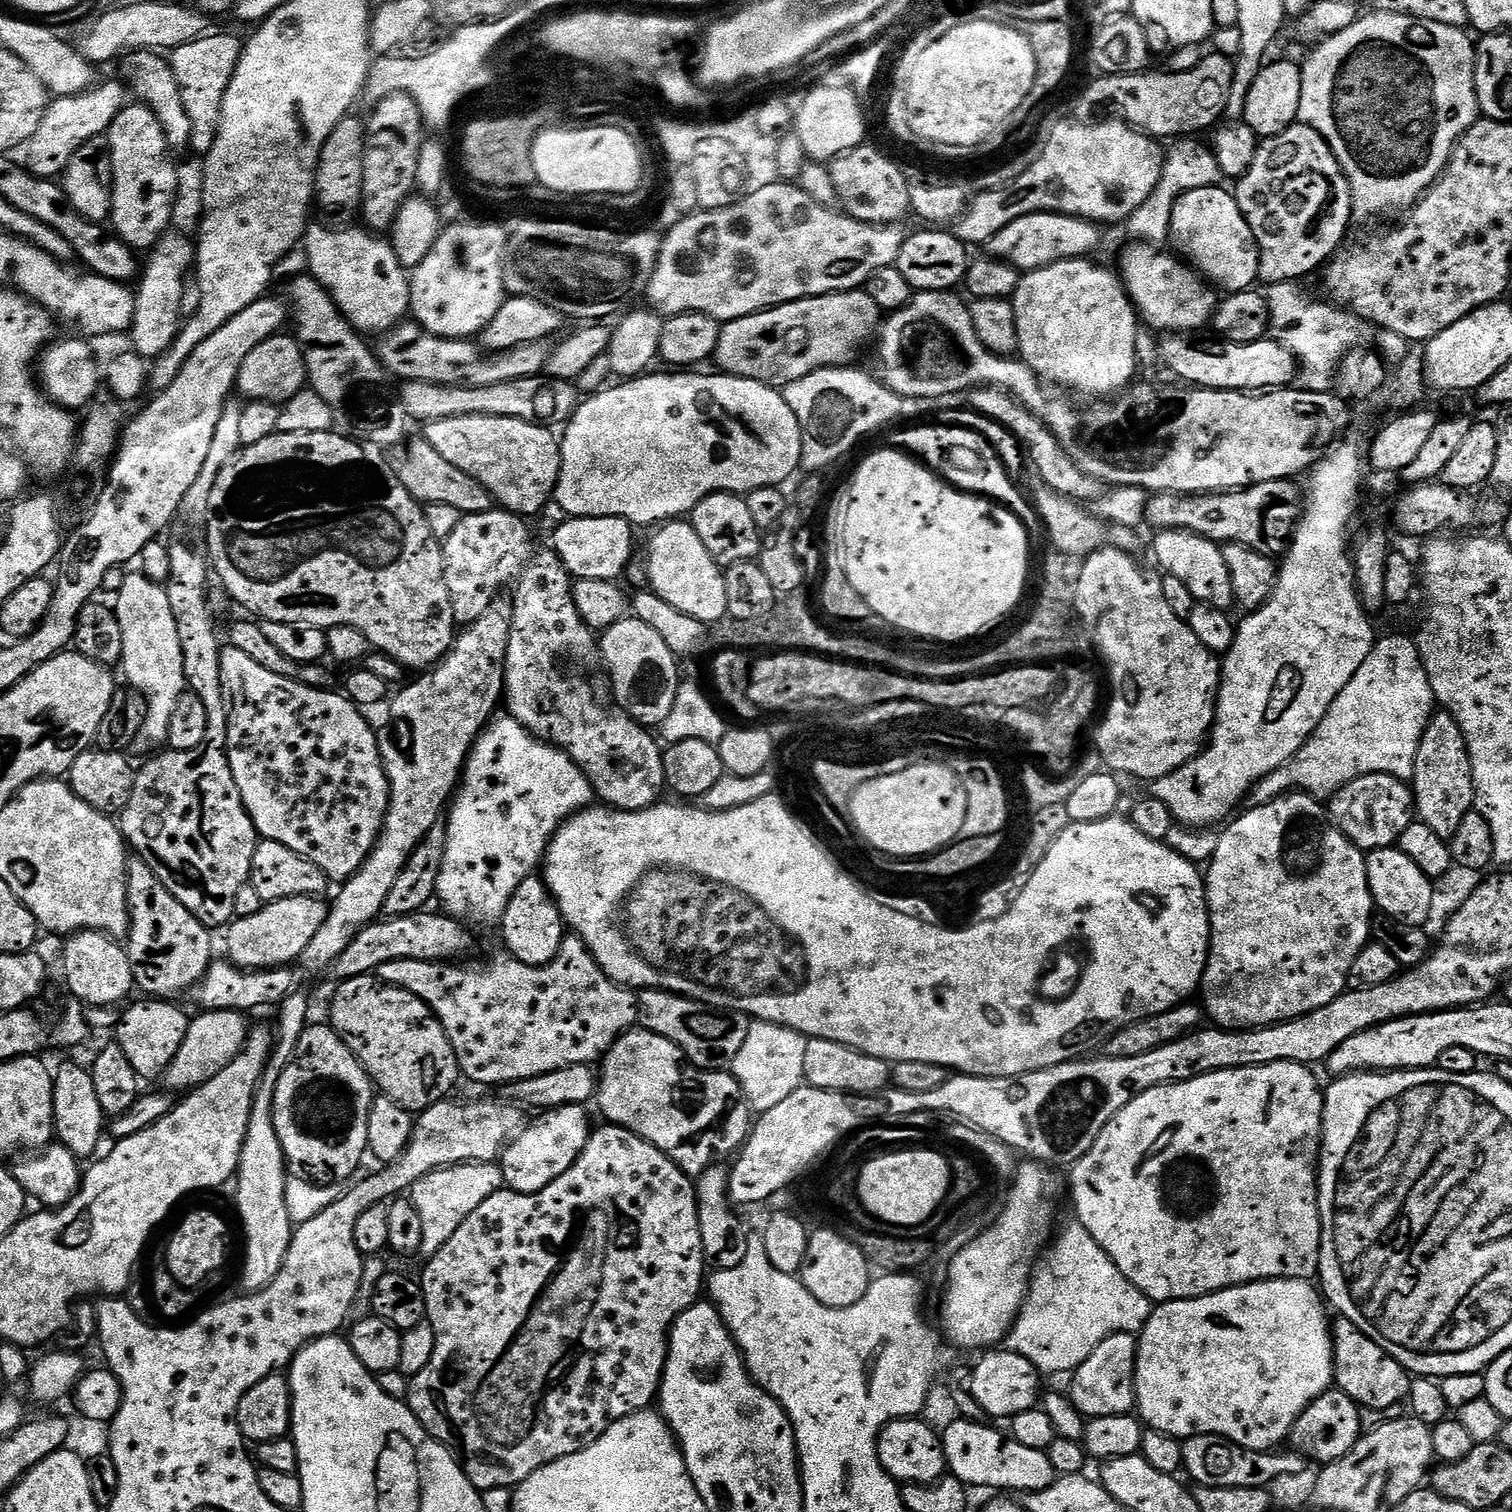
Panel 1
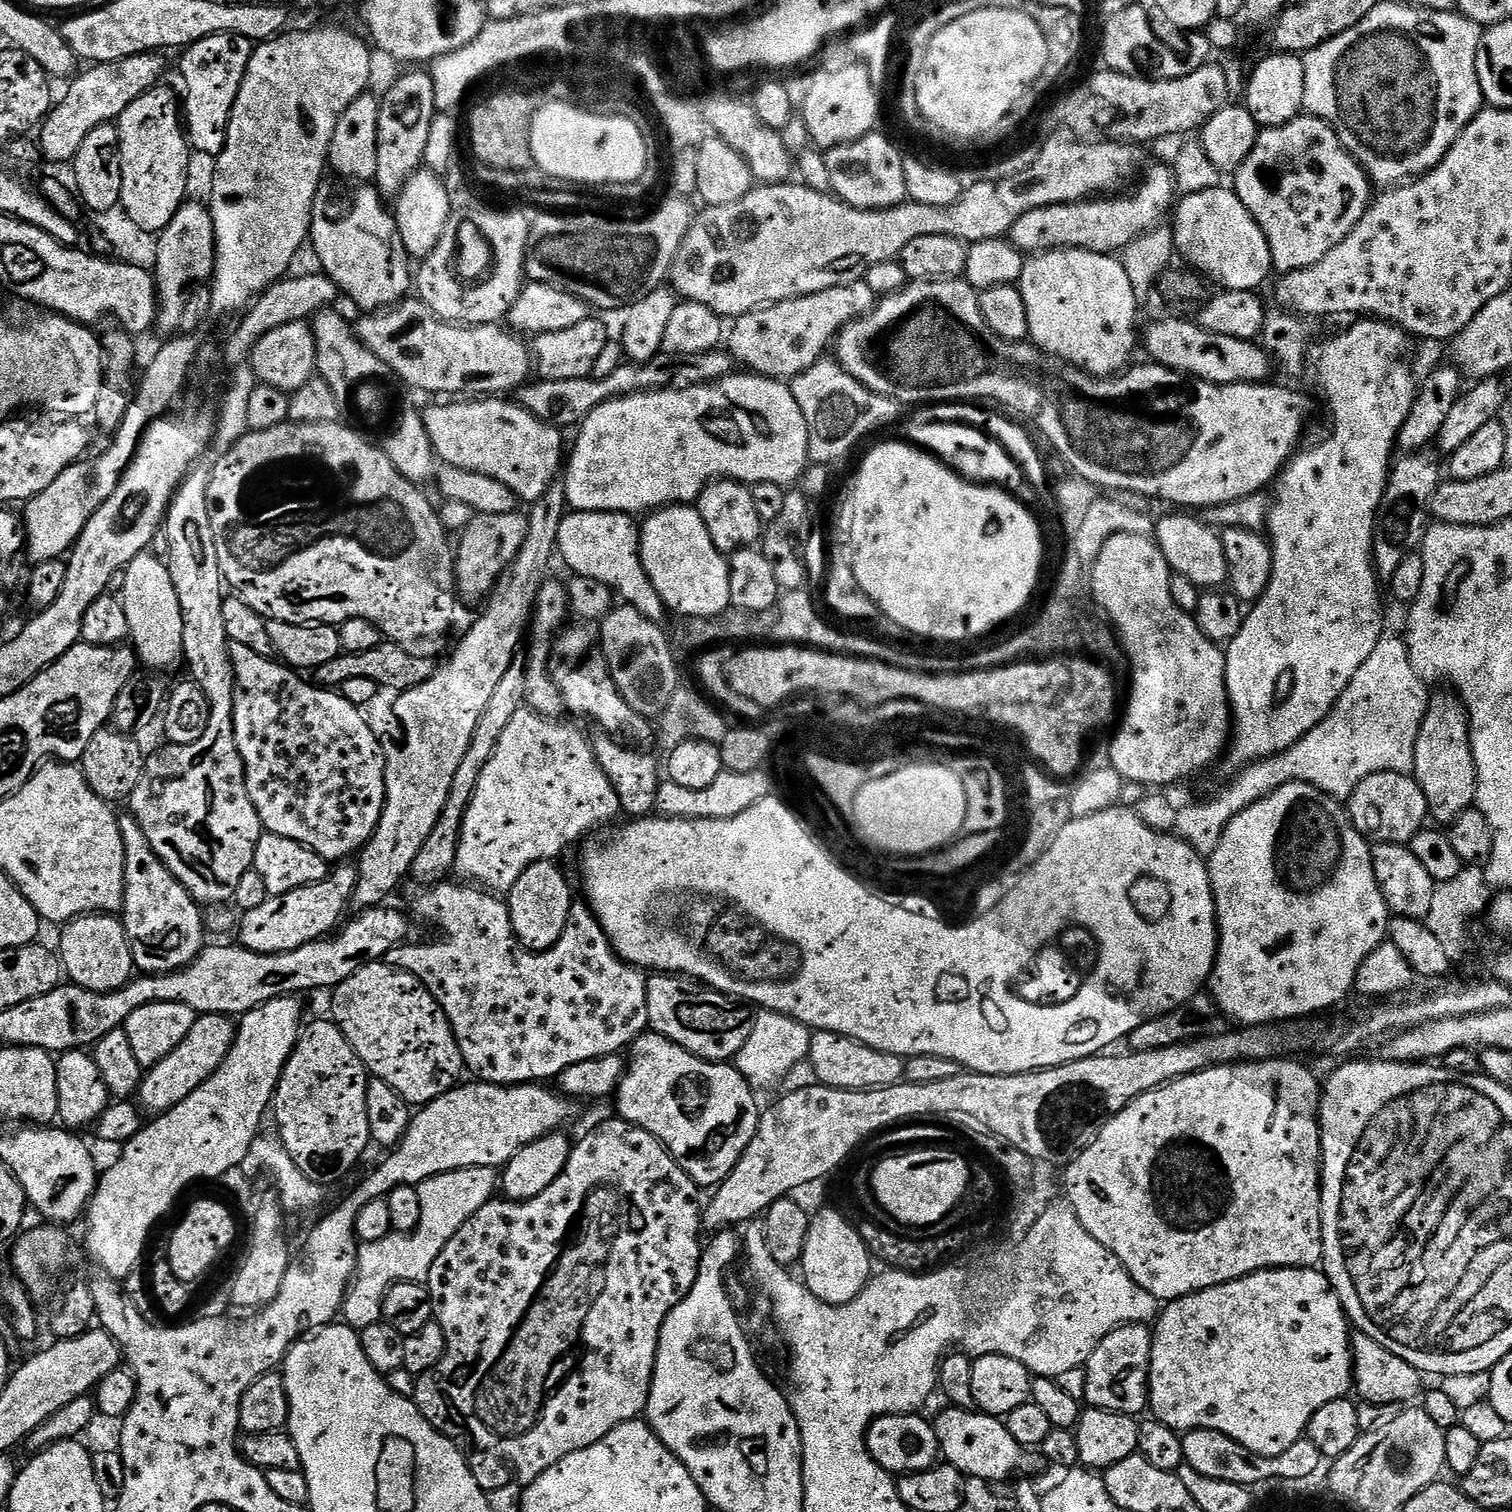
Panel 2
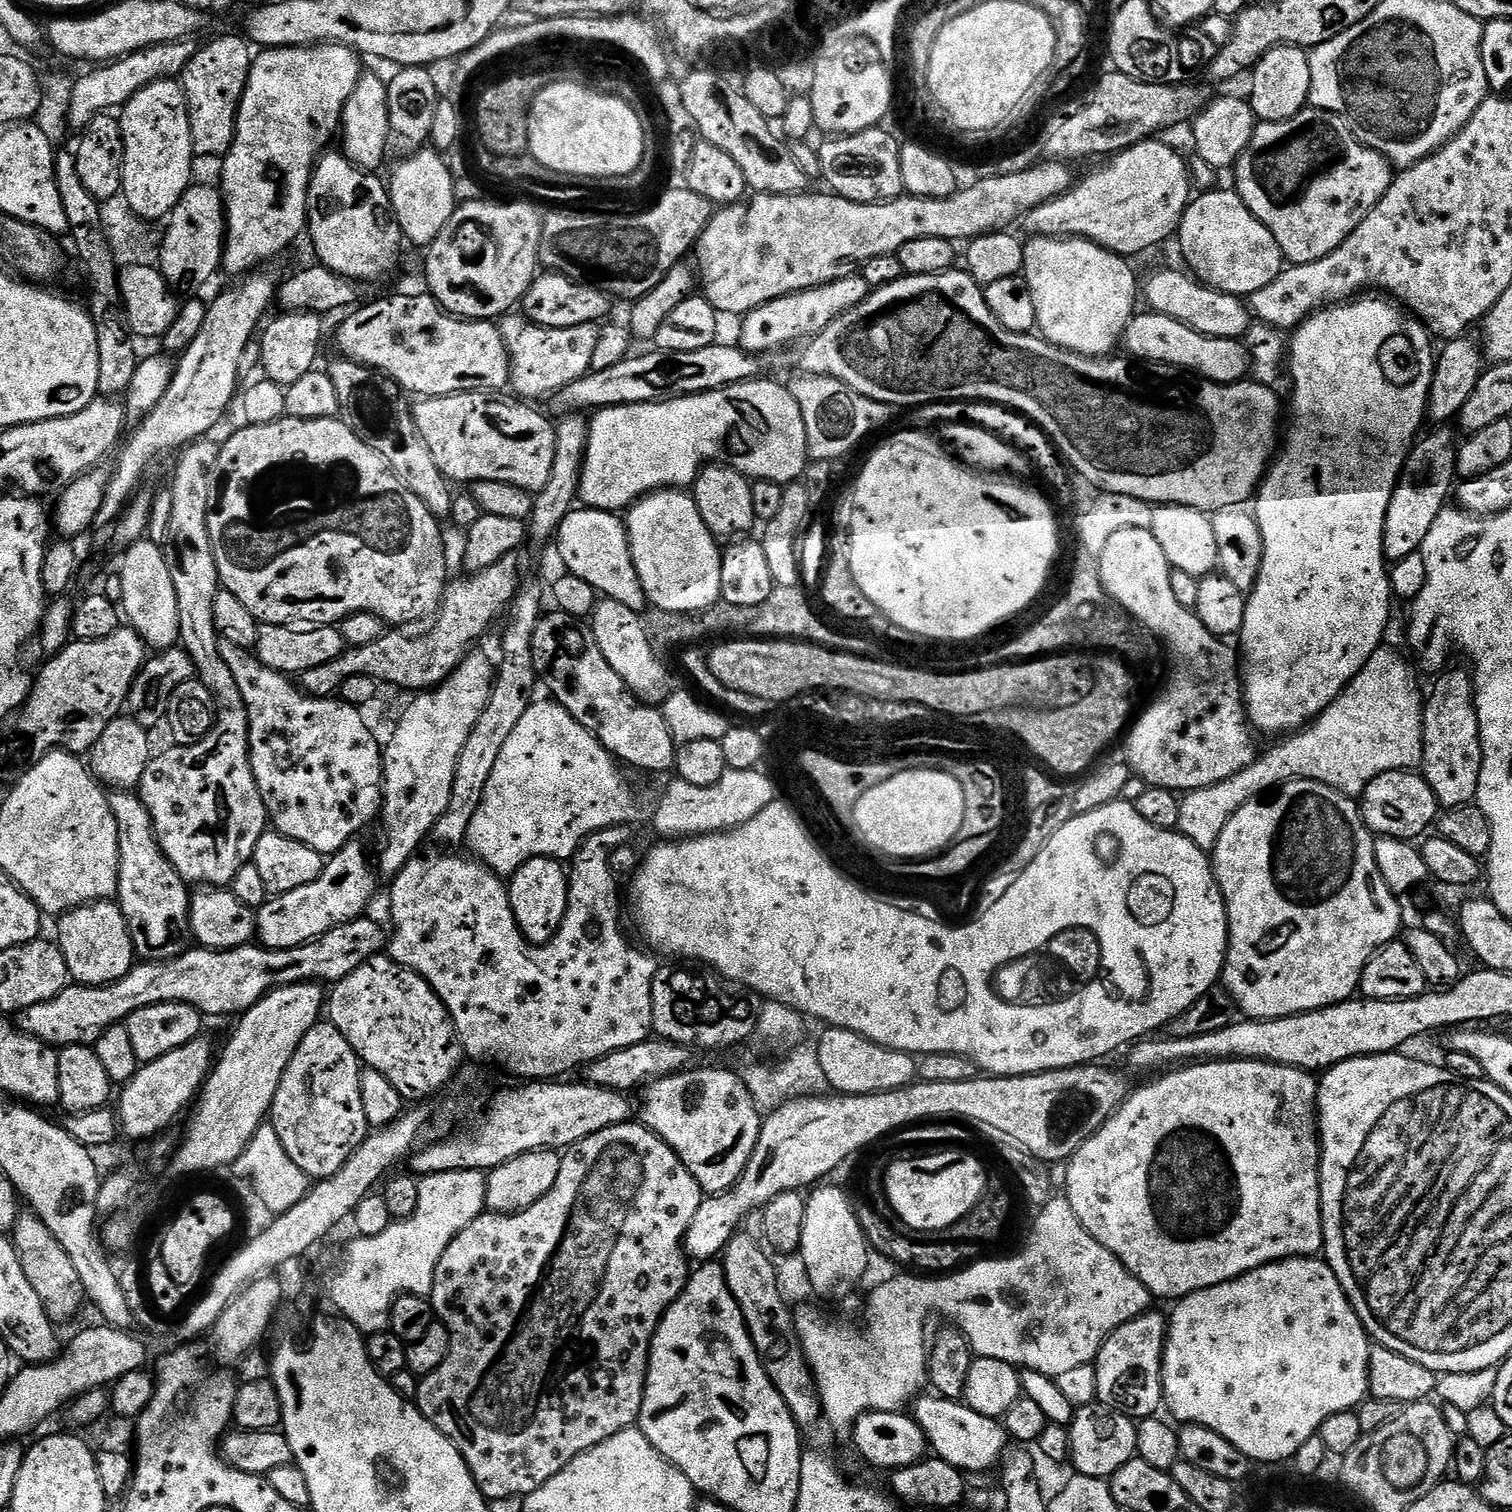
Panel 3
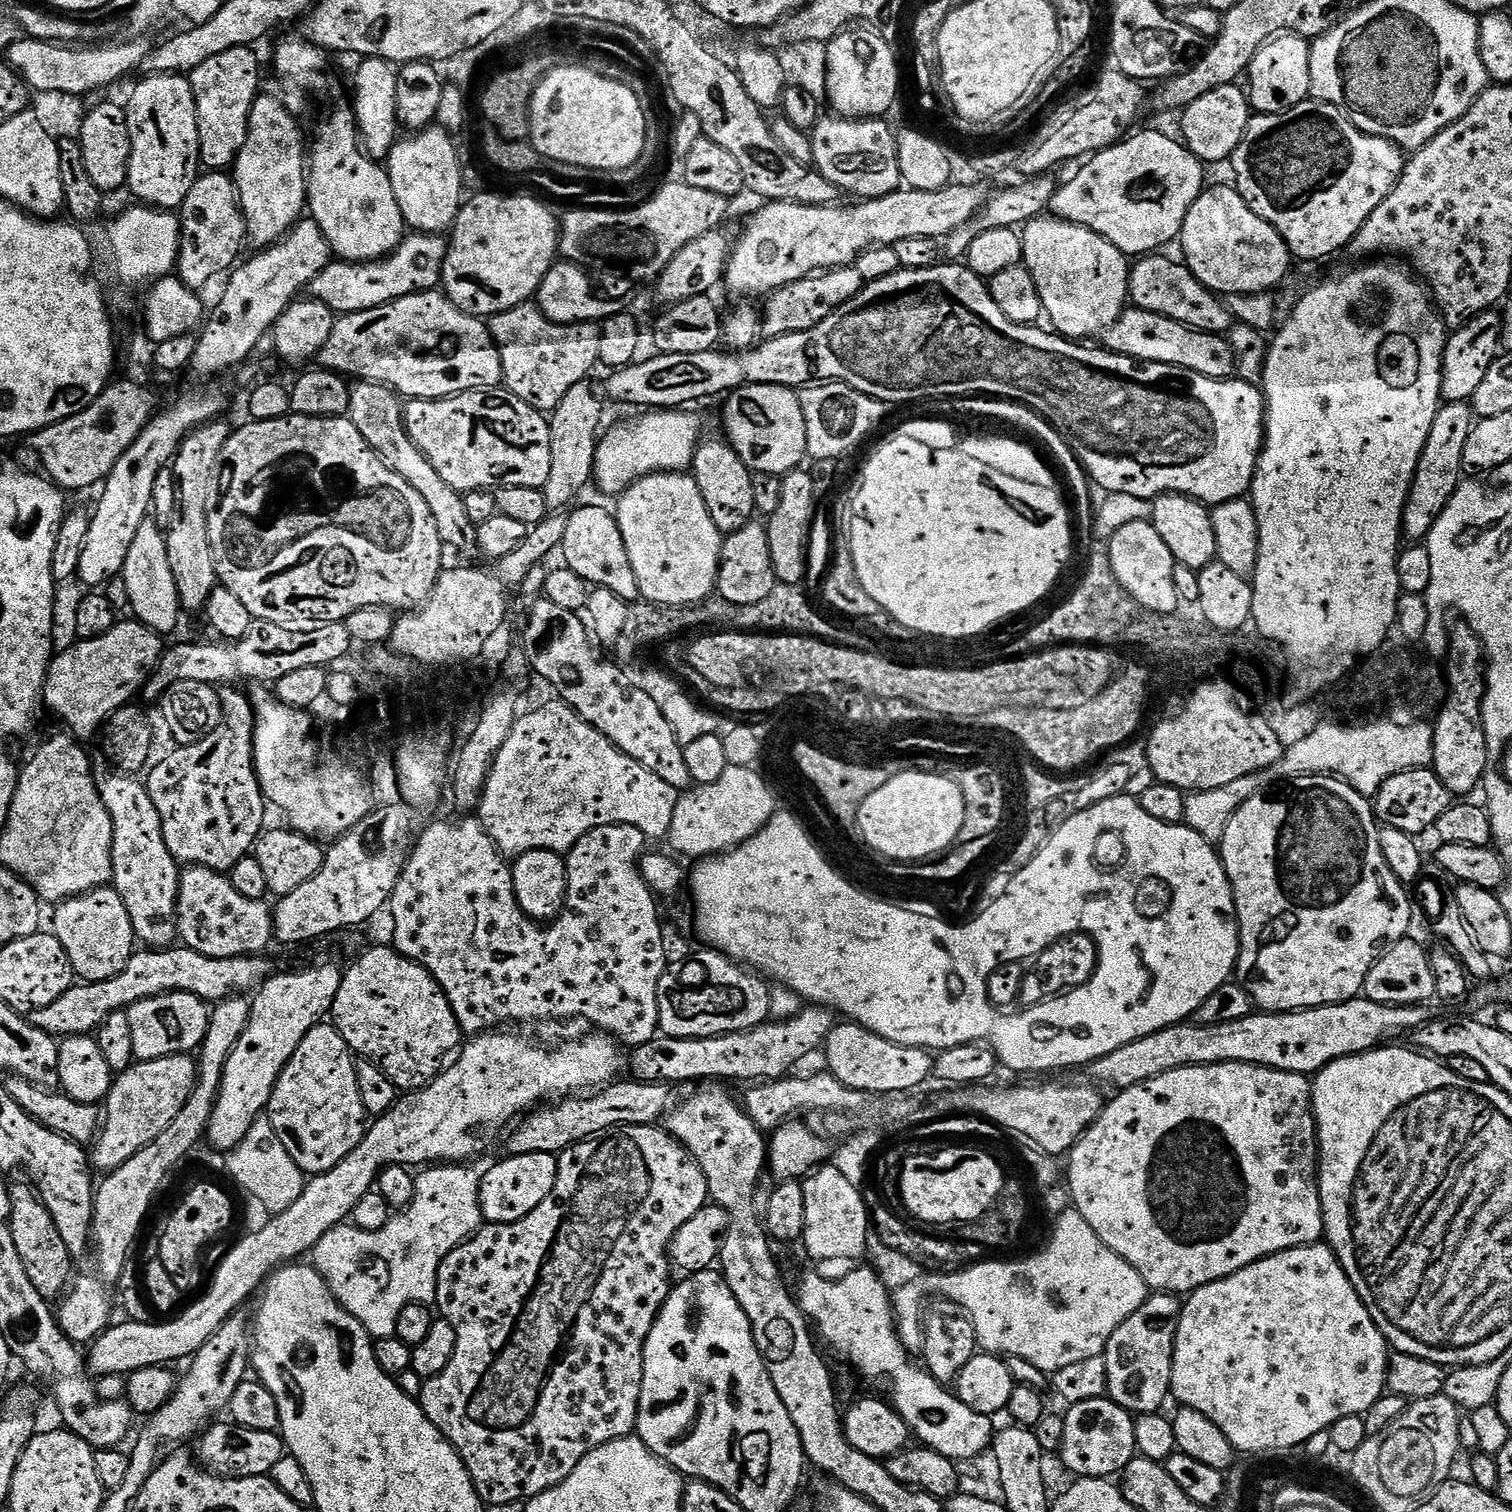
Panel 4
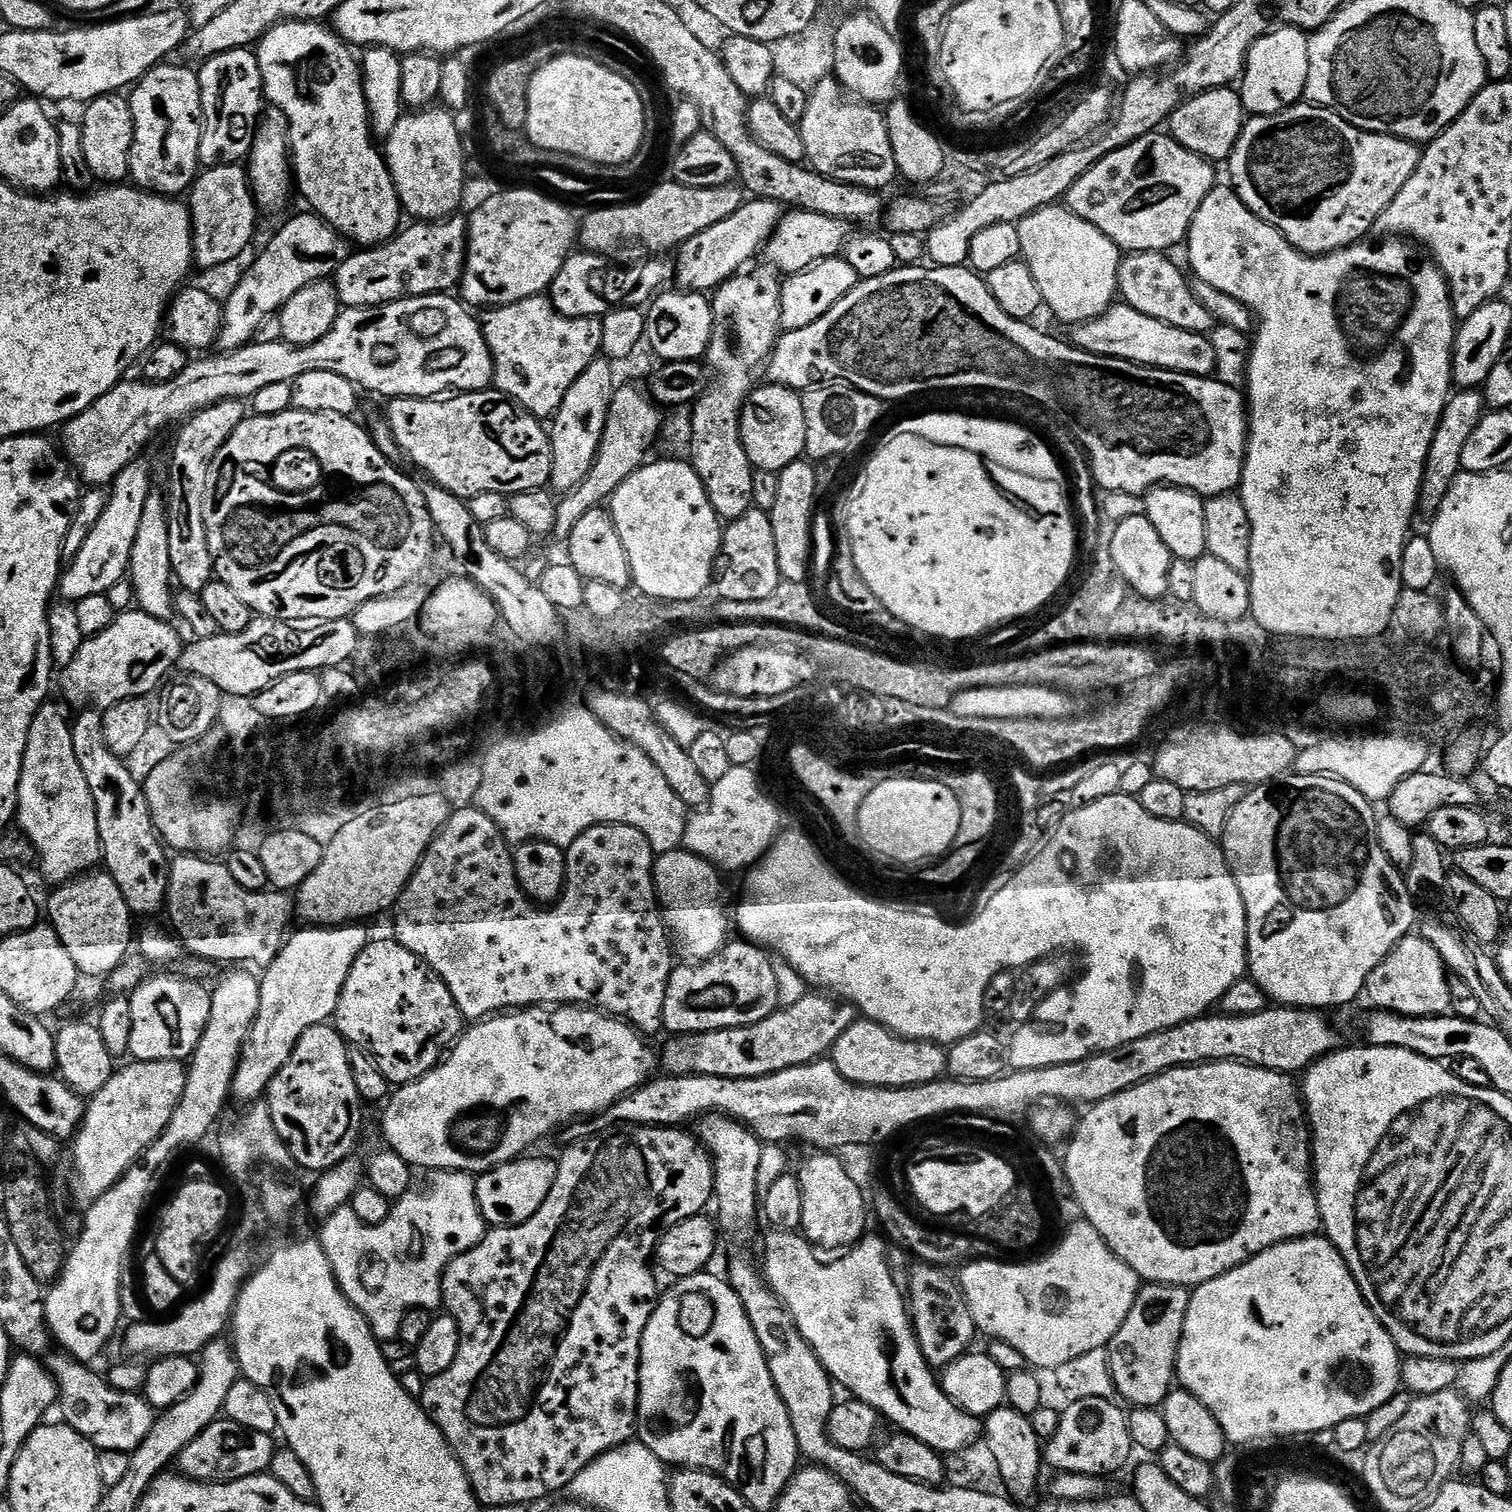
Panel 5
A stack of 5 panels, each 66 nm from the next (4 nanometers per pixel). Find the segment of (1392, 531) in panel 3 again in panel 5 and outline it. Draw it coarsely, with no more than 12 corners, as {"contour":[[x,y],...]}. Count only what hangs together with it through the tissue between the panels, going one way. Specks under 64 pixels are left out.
{"contour":[[1453,391],[1442,410],[1418,505],[1435,514],[1462,471],[1485,411],[1483,391]]}

